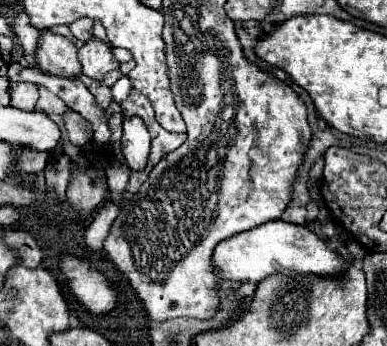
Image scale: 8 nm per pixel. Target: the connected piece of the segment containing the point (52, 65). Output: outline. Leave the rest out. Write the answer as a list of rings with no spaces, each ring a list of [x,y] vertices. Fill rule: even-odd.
[[[40,30],[40,42],[36,50],[36,66],[44,74],[60,78],[80,76],[80,64],[76,58],[76,44],[64,36],[56,36],[50,30]]]

